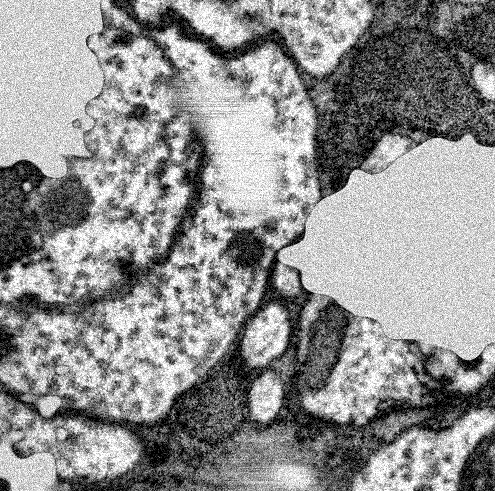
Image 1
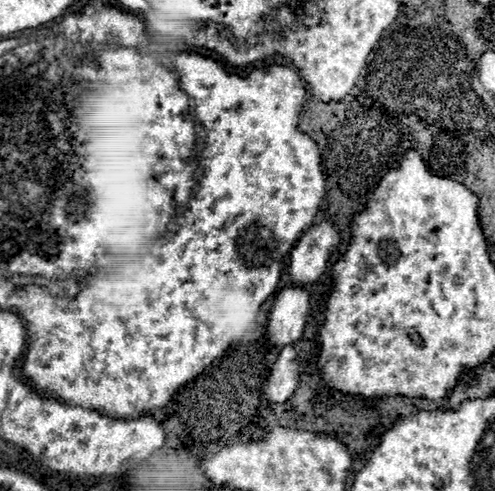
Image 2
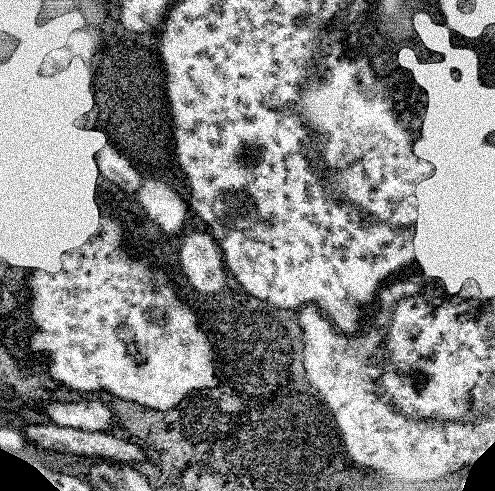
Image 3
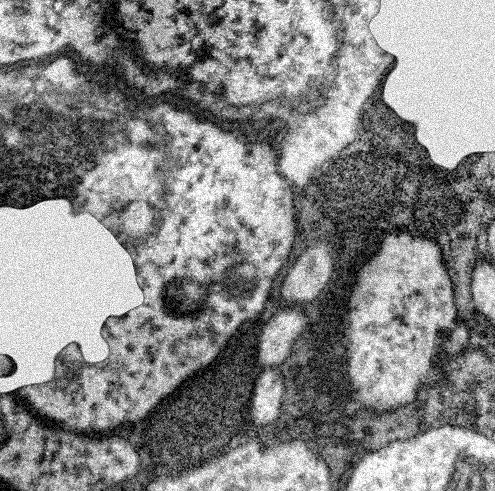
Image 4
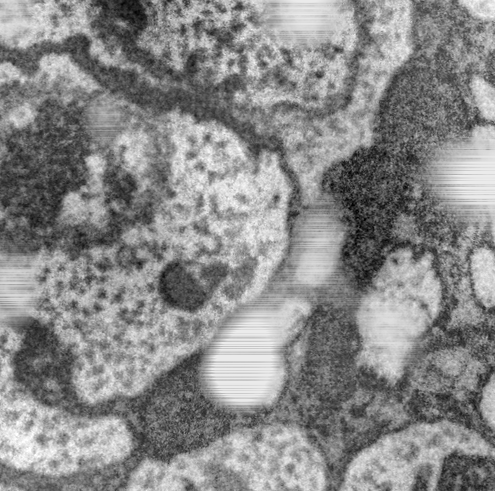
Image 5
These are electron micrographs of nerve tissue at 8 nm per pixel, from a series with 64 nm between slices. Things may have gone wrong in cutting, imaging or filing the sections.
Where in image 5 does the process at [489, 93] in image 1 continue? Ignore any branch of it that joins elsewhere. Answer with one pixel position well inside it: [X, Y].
[491, 106]

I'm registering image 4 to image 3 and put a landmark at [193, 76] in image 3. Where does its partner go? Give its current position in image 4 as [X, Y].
[144, 386]

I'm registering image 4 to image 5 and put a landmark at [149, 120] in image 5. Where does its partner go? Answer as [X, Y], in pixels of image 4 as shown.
[139, 134]

